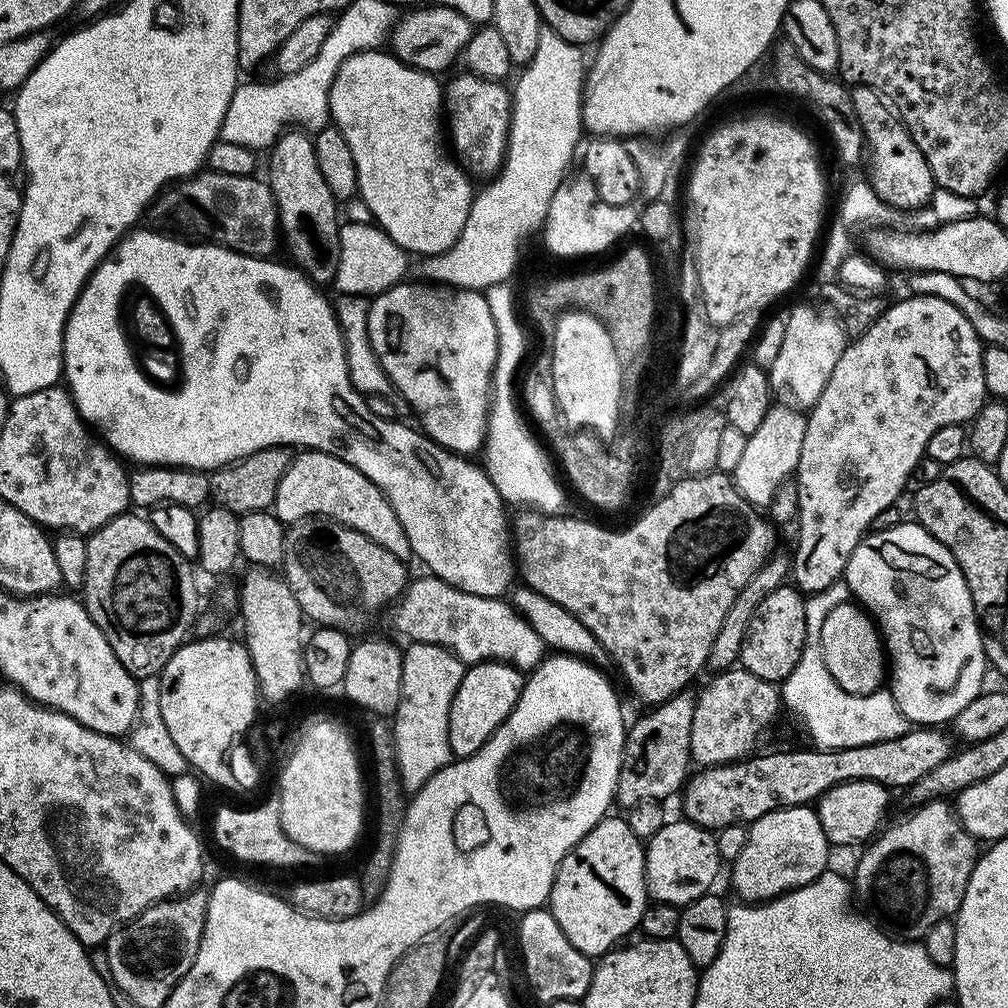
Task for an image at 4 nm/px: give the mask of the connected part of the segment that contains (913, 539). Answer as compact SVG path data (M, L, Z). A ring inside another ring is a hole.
M902 522L890 530L872 532L865 535L860 545L854 550L854 554L850 554L850 562L846 566L842 580L845 585L848 583L849 590L856 595L853 596L855 603L870 613L872 619L876 622L876 627L880 629L886 649L886 660L890 665L890 684L892 680L890 691L894 702L897 703L898 710L908 721L916 726L944 726L951 722L959 712L966 710L966 706L970 706L970 702L974 702L974 698L980 695L985 687L984 668L986 669L986 661L984 658L984 643L980 637L980 621L976 618L976 607L970 598L966 578L962 574L958 562L954 562L950 550L946 550L946 546L942 546L942 542L935 540L922 525L915 522L909 522L909 524Z

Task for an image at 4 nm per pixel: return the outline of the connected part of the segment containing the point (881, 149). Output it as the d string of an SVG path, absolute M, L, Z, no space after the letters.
M856 86L851 89L851 93L854 114L858 114L858 122L864 131L866 165L868 164L866 176L878 198L890 207L904 212L929 207L937 189L936 180L930 174L930 166L922 150L918 150L908 128L896 115L895 107L884 99L881 92L873 88Z

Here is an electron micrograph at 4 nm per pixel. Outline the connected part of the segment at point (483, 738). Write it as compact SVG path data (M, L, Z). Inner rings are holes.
M487 660L481 664L474 664L465 671L462 682L454 694L454 702L450 706L450 746L453 757L463 758L474 754L495 734L498 726L502 726L502 722L506 722L506 718L514 710L524 689L525 679L525 673L521 669L513 664L504 664L500 660Z

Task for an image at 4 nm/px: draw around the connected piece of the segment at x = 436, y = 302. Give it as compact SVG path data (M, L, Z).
M401 282L393 288L387 288L375 297L368 306L368 333L374 354L382 366L382 370L392 381L393 389L397 393L404 395L404 400L420 415L419 427L429 440L447 448L449 452L457 454L479 453L484 447L484 438L488 426L488 410L490 407L490 397L492 395L492 369L496 367L496 355L498 354L498 334L494 326L494 318L490 314L488 297L480 290L457 290L452 286L429 286L427 283L408 284Z

